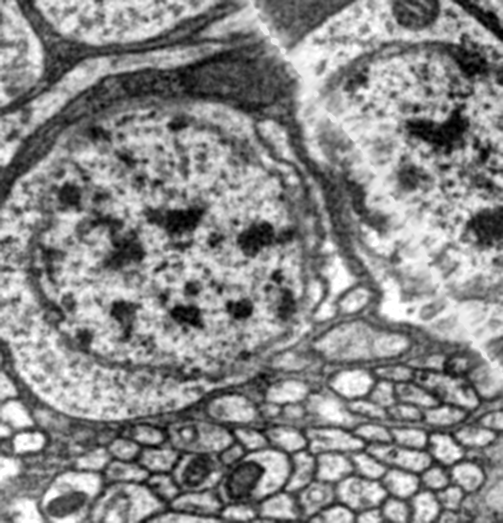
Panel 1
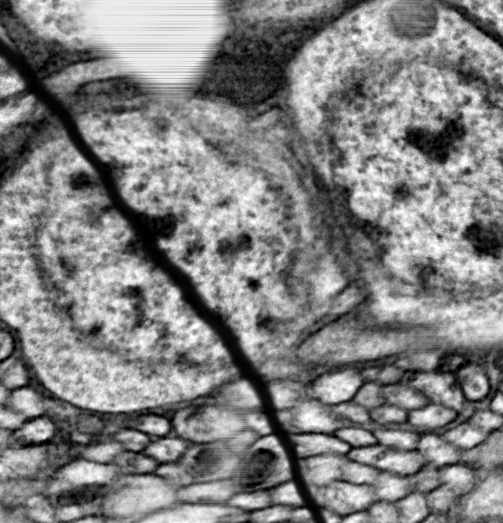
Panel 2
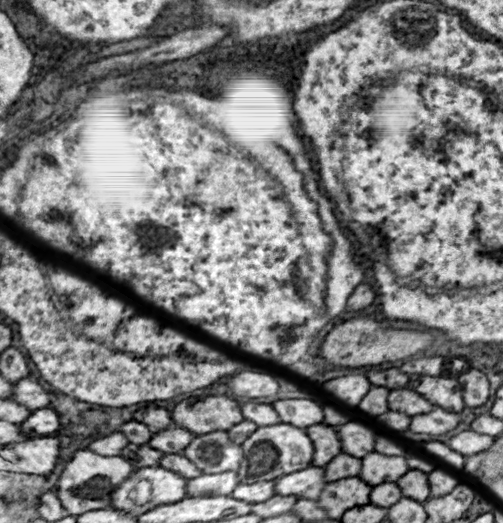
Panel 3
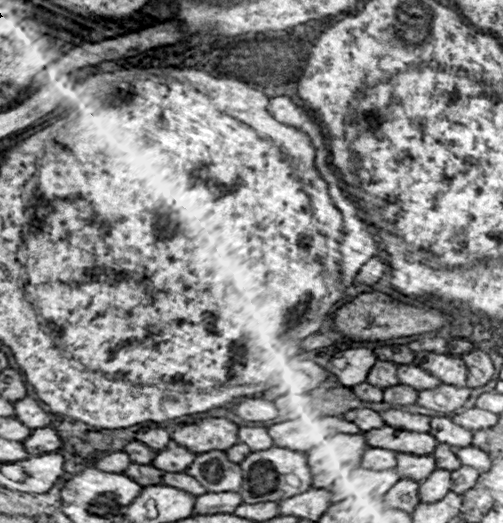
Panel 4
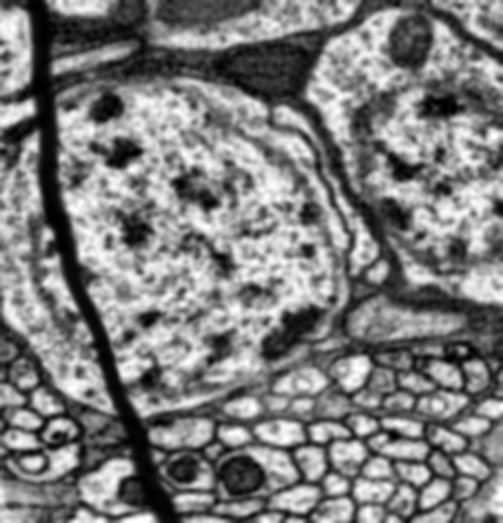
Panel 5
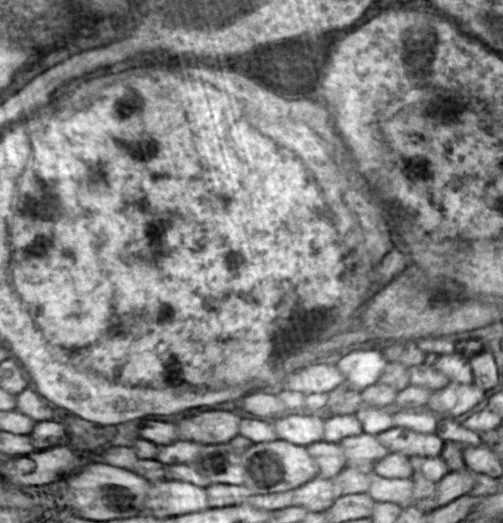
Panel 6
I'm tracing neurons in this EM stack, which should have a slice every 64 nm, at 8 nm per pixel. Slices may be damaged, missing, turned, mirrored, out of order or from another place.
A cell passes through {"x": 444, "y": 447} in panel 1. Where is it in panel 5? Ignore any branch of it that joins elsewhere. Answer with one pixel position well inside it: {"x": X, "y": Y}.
{"x": 440, "y": 438}

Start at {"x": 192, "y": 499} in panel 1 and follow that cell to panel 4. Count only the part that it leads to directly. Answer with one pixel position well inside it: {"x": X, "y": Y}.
{"x": 217, "y": 501}

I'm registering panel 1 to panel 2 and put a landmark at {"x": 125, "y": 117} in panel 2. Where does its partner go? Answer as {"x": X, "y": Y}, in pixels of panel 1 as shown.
{"x": 143, "y": 111}

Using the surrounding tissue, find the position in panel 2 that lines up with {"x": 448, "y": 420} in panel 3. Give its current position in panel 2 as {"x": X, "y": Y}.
{"x": 447, "y": 412}

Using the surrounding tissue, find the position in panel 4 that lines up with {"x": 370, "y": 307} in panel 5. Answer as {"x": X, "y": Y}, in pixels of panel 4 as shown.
{"x": 372, "y": 299}

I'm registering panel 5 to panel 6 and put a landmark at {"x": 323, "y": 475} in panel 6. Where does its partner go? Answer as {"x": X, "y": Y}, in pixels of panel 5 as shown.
{"x": 312, "y": 478}

